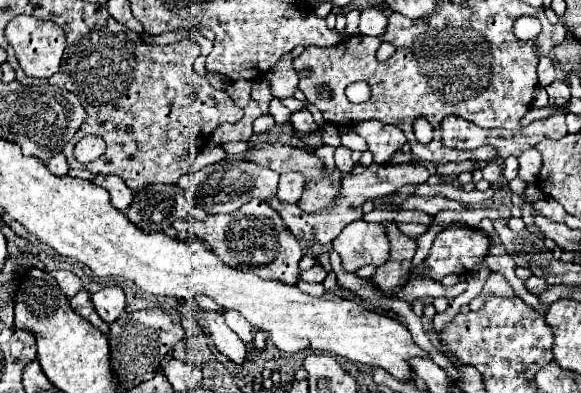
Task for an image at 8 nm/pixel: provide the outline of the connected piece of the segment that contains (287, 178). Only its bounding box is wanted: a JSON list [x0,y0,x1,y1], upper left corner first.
[278,171,304,203]

